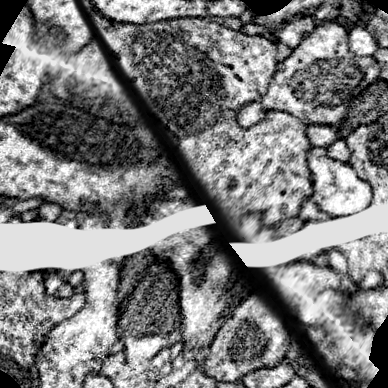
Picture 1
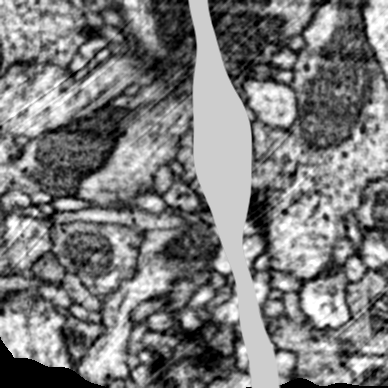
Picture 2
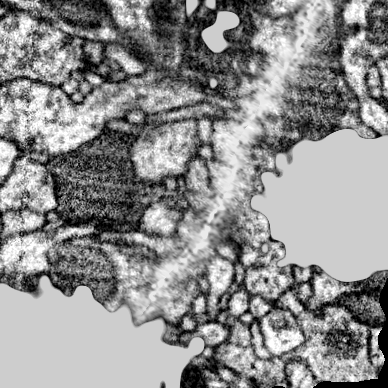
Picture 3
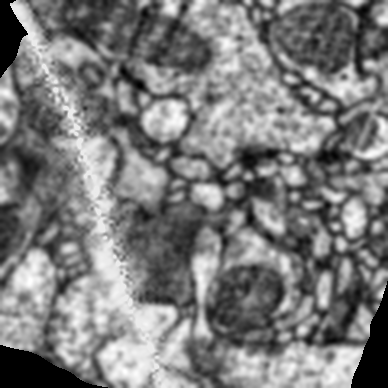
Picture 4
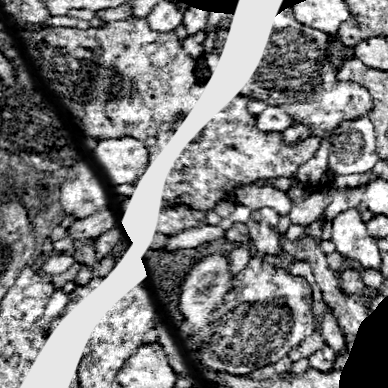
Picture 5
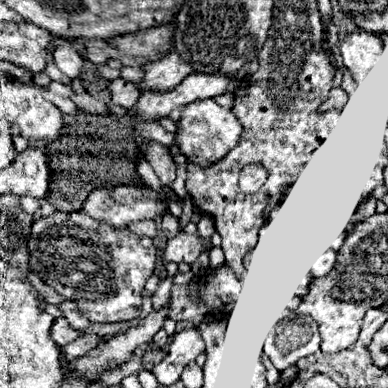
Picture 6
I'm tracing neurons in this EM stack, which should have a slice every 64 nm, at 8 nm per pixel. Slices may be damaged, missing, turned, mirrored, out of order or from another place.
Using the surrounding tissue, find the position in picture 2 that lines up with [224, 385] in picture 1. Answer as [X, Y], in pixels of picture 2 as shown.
[50, 256]

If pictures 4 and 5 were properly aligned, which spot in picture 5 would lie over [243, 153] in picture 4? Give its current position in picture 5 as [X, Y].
[227, 190]

